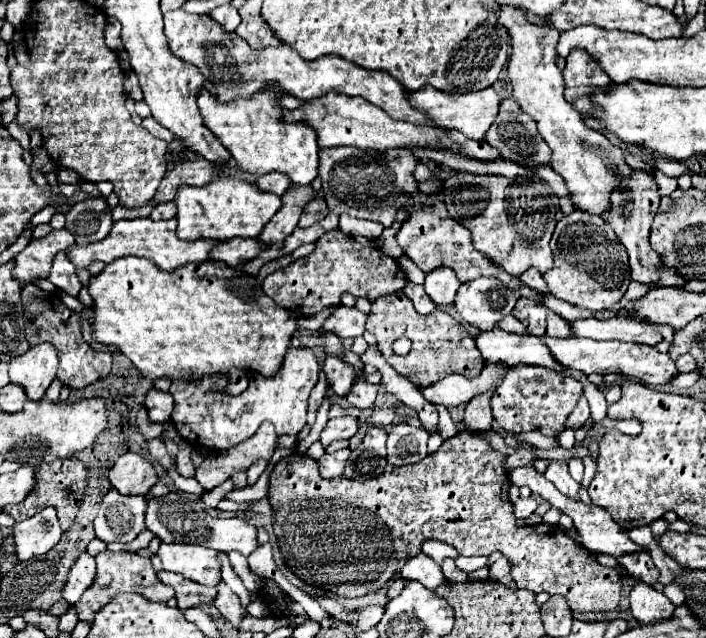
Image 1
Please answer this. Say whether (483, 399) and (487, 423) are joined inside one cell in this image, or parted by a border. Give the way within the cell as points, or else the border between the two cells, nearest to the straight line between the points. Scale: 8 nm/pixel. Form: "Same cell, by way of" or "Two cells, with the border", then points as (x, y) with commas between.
Same cell, by way of (479, 411)

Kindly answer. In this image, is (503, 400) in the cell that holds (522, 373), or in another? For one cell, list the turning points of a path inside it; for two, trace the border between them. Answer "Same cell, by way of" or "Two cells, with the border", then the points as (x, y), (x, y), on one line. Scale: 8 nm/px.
Same cell, by way of (507, 392)

